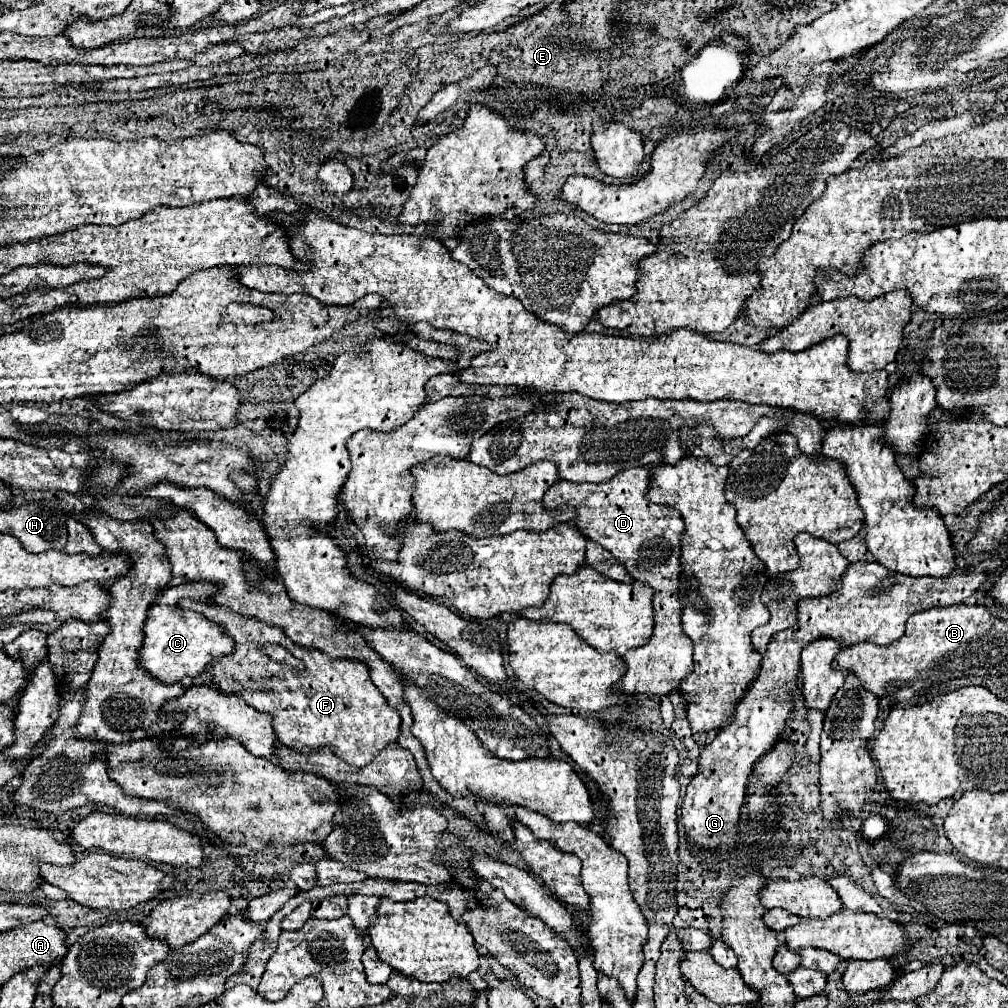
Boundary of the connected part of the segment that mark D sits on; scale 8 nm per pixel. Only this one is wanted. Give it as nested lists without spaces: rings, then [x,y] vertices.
[[[629,468],[617,472],[611,480],[601,484],[575,484],[567,480],[557,480],[543,496],[545,508],[557,508],[561,504],[573,506],[577,510],[575,524],[593,542],[607,548],[617,562],[625,566],[629,576],[639,582],[647,582],[653,590],[653,616],[655,630],[645,646],[625,652],[621,658],[627,664],[627,672],[619,682],[613,684],[615,690],[631,696],[663,698],[679,688],[679,684],[691,674],[693,666],[693,642],[681,628],[681,550],[679,538],[683,534],[683,520],[677,510],[669,506],[659,506],[647,500],[645,492],[649,488],[649,468]]]

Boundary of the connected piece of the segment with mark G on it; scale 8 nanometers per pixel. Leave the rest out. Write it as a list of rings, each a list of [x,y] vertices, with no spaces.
[[[991,558],[973,568],[953,570],[953,574],[947,578],[915,580],[911,576],[891,572],[879,562],[853,562],[841,574],[839,590],[825,598],[799,600],[797,626],[771,638],[761,660],[759,678],[751,684],[735,710],[735,722],[723,728],[717,738],[707,744],[707,758],[699,758],[699,772],[695,778],[691,778],[681,808],[681,824],[691,848],[701,852],[717,852],[719,862],[727,860],[727,850],[735,846],[747,778],[753,772],[755,762],[775,744],[793,712],[801,650],[809,642],[823,636],[837,640],[843,648],[857,642],[889,646],[905,632],[905,622],[911,614],[933,606],[961,604],[999,566],[1001,560]]]

